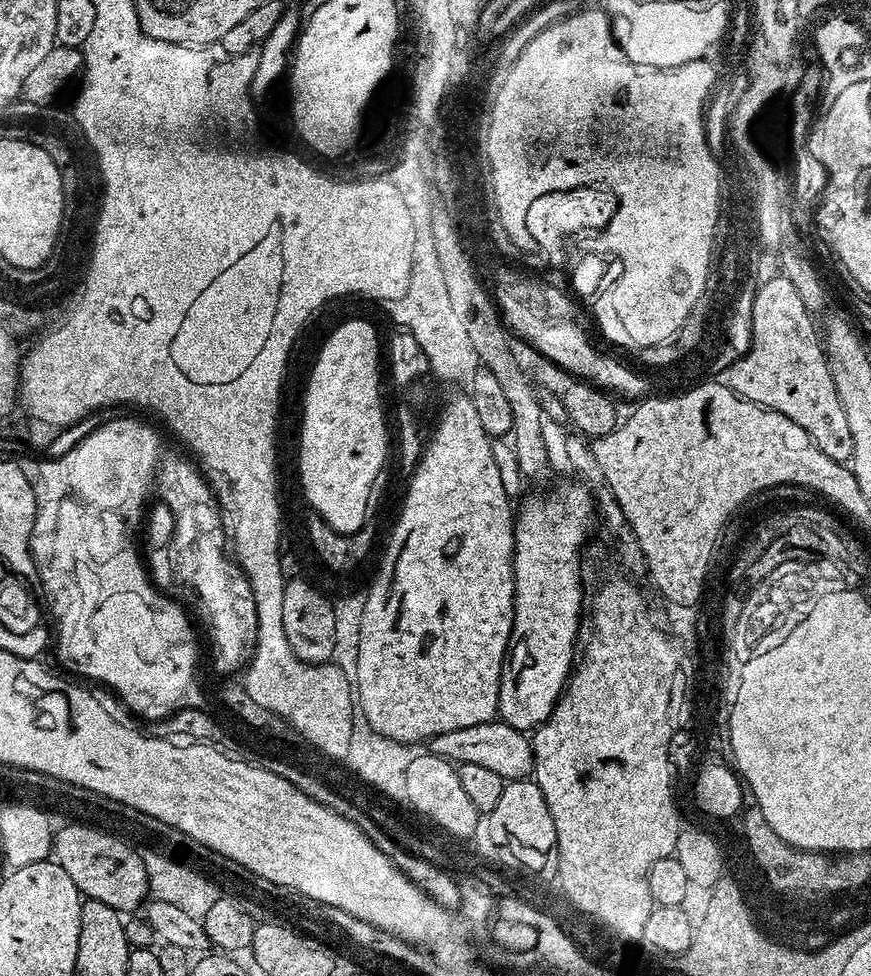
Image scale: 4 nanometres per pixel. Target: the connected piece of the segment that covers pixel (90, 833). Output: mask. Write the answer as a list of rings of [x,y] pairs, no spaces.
[[[68,824],[55,829],[52,850],[56,863],[74,878],[74,886],[78,886],[81,897],[106,902],[106,906],[121,914],[128,914],[131,908],[141,903],[140,908],[145,903],[150,891],[141,853],[123,844],[118,837],[84,824]]]

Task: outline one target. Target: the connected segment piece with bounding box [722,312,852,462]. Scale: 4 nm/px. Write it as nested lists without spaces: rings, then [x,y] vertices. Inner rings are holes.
[[[810,312],[802,314],[802,318],[798,320],[784,320],[784,316],[752,314],[752,344],[743,357],[725,369],[722,376],[737,396],[741,396],[743,400],[761,404],[764,408],[771,408],[773,412],[790,418],[790,422],[798,422],[798,426],[802,426],[802,430],[806,430],[806,434],[814,438],[822,454],[830,454],[830,458],[844,462],[852,454],[850,422],[846,422],[842,402],[834,390],[822,336],[818,331],[818,324],[816,328],[813,320],[815,320],[813,313]]]

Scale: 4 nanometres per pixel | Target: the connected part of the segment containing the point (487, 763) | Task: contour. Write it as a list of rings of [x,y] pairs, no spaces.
[[[499,718],[478,722],[478,726],[462,726],[462,730],[446,730],[446,734],[438,734],[427,741],[426,748],[431,755],[447,760],[453,766],[483,766],[506,782],[529,779],[534,772],[531,739],[521,729],[505,724]]]

